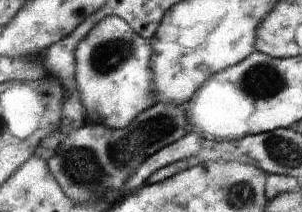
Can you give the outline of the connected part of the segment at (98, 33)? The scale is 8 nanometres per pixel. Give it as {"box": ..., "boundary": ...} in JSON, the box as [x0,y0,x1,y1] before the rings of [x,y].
{"box":[75,16,155,128],"boundary":[[[119,16],[102,19],[75,50],[75,81],[87,109],[86,124],[124,128],[136,115],[155,106],[153,57],[151,41],[143,39],[126,20]]]}

